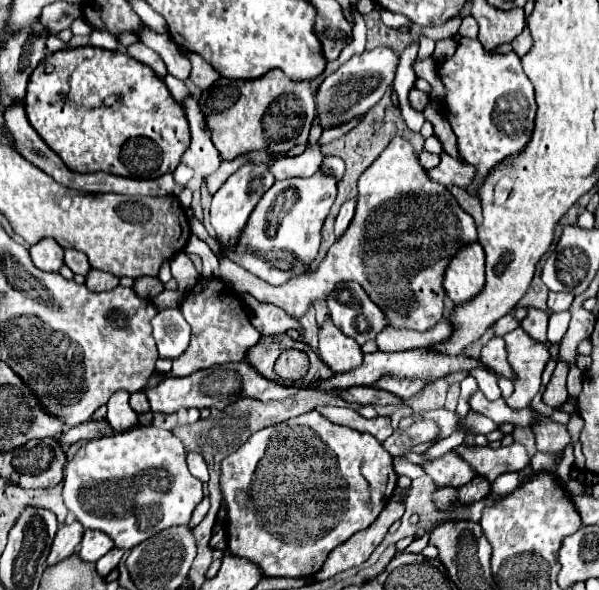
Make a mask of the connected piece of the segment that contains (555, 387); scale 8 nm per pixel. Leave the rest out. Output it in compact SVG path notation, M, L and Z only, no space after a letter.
M557 361L557 367L553 371L553 377L543 393L543 403L545 405L551 405L551 407L561 407L565 401L567 401L567 387L565 387L565 381L567 381L567 373L569 373L569 365L565 361Z

